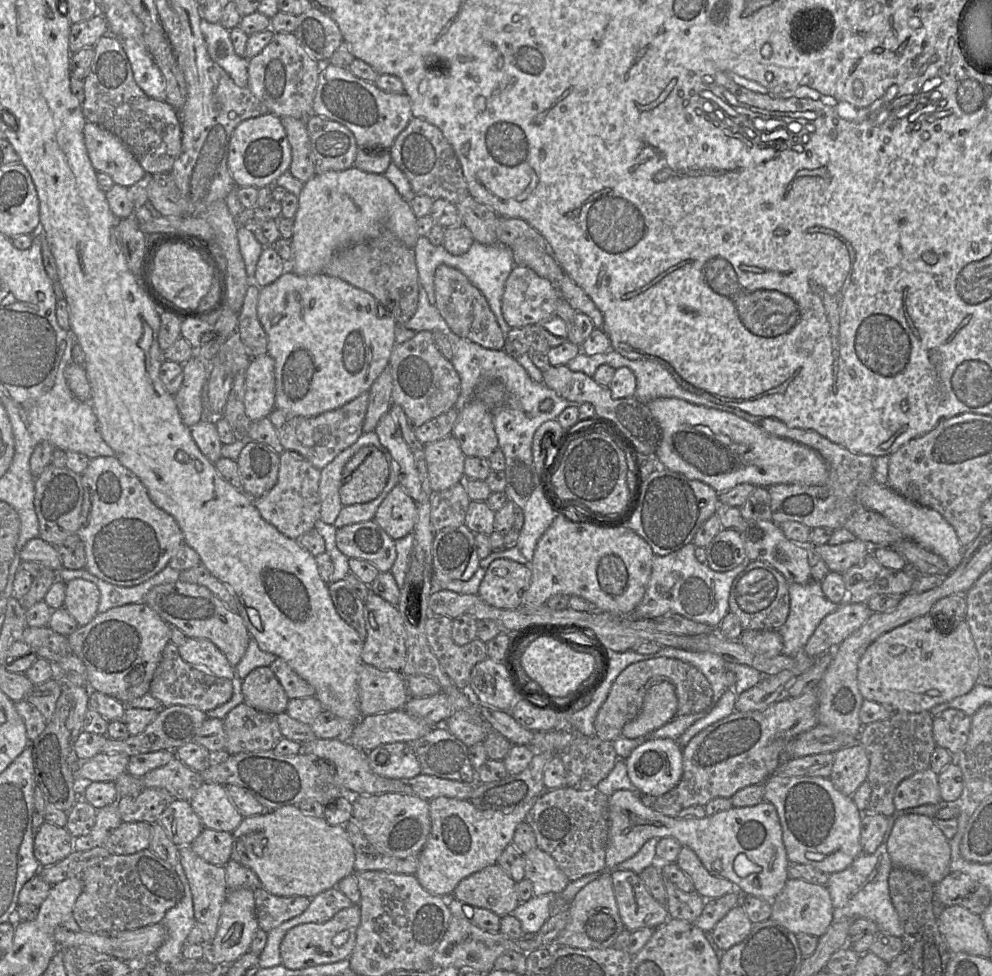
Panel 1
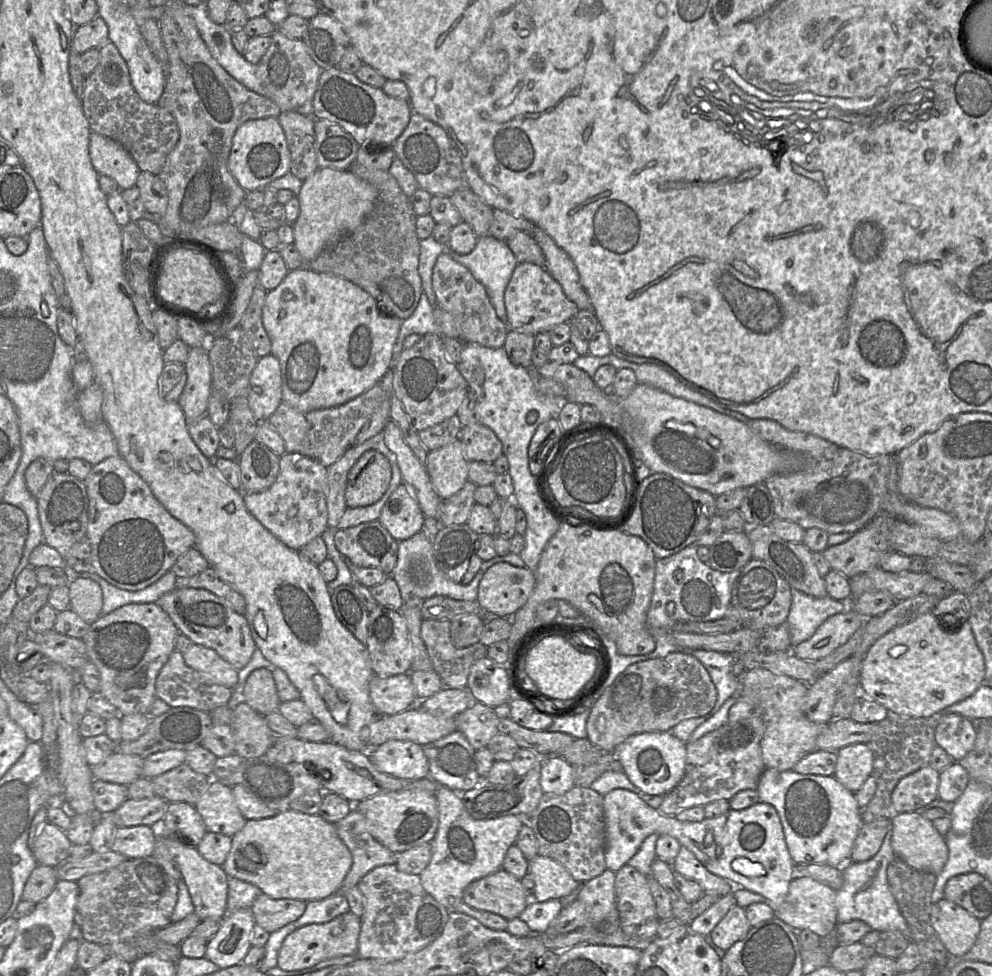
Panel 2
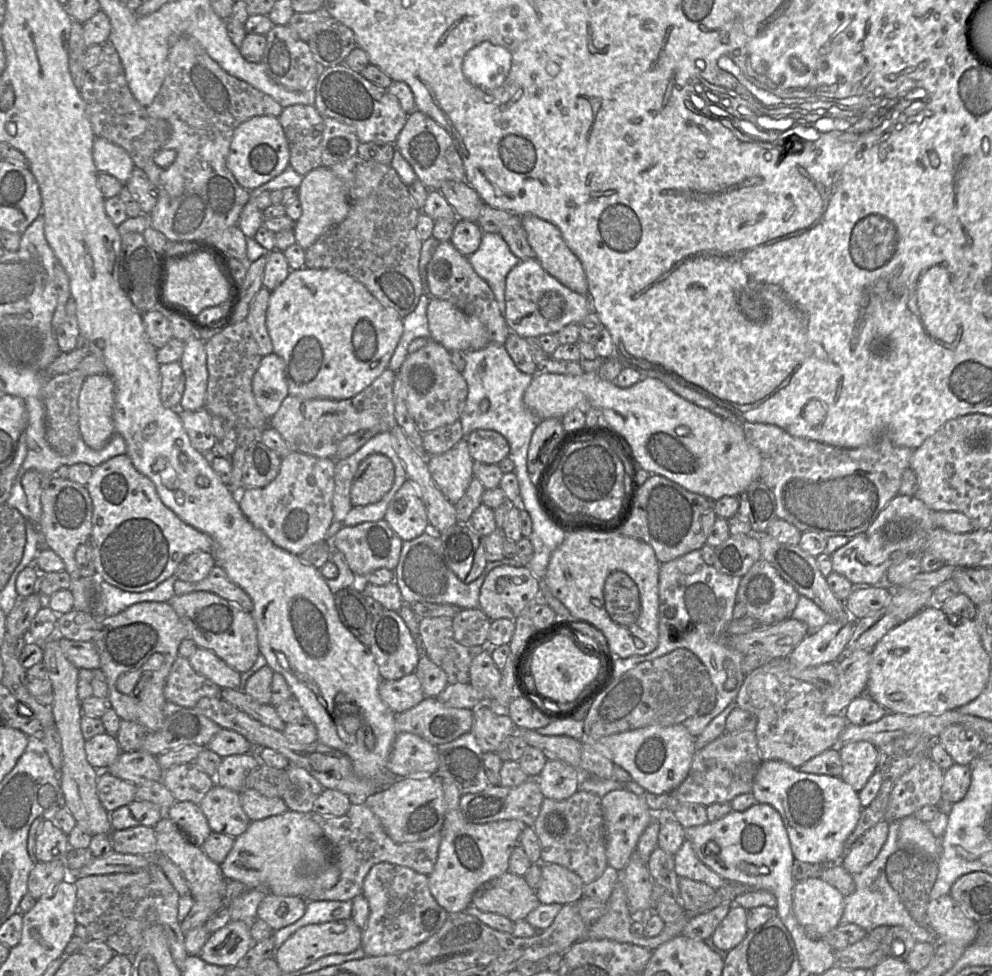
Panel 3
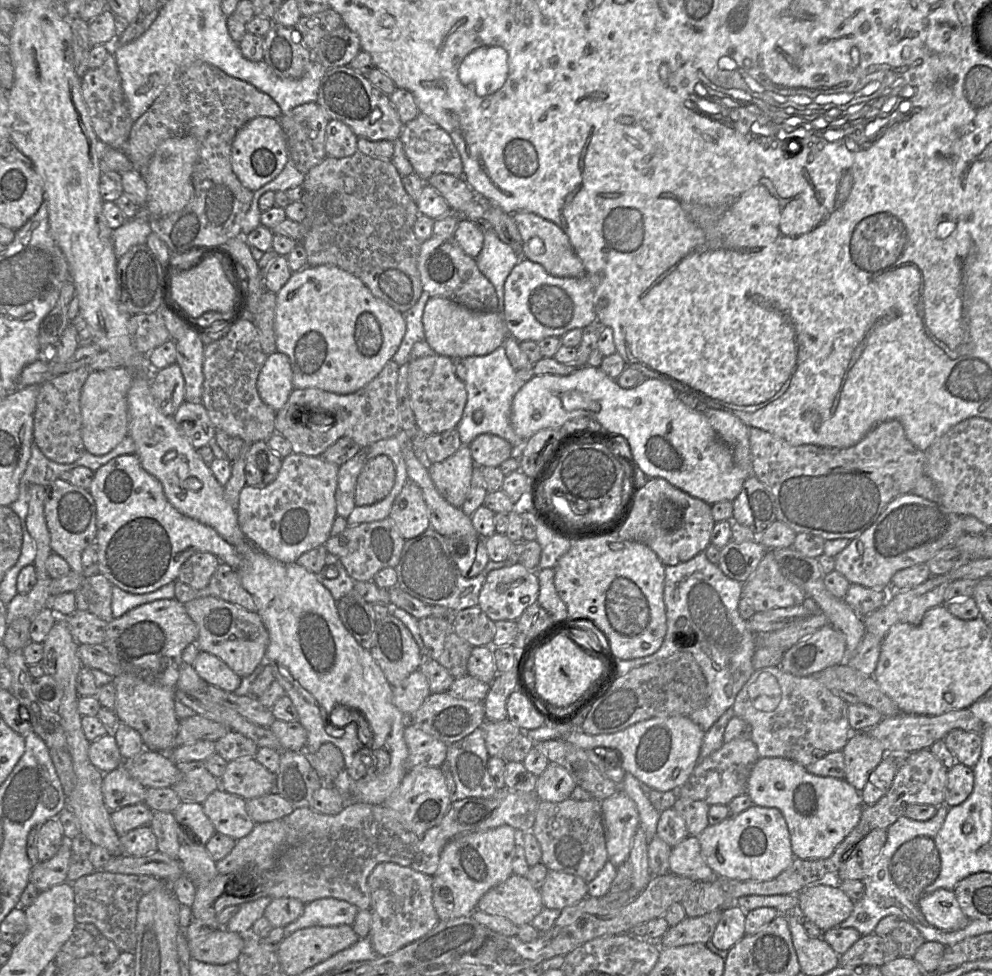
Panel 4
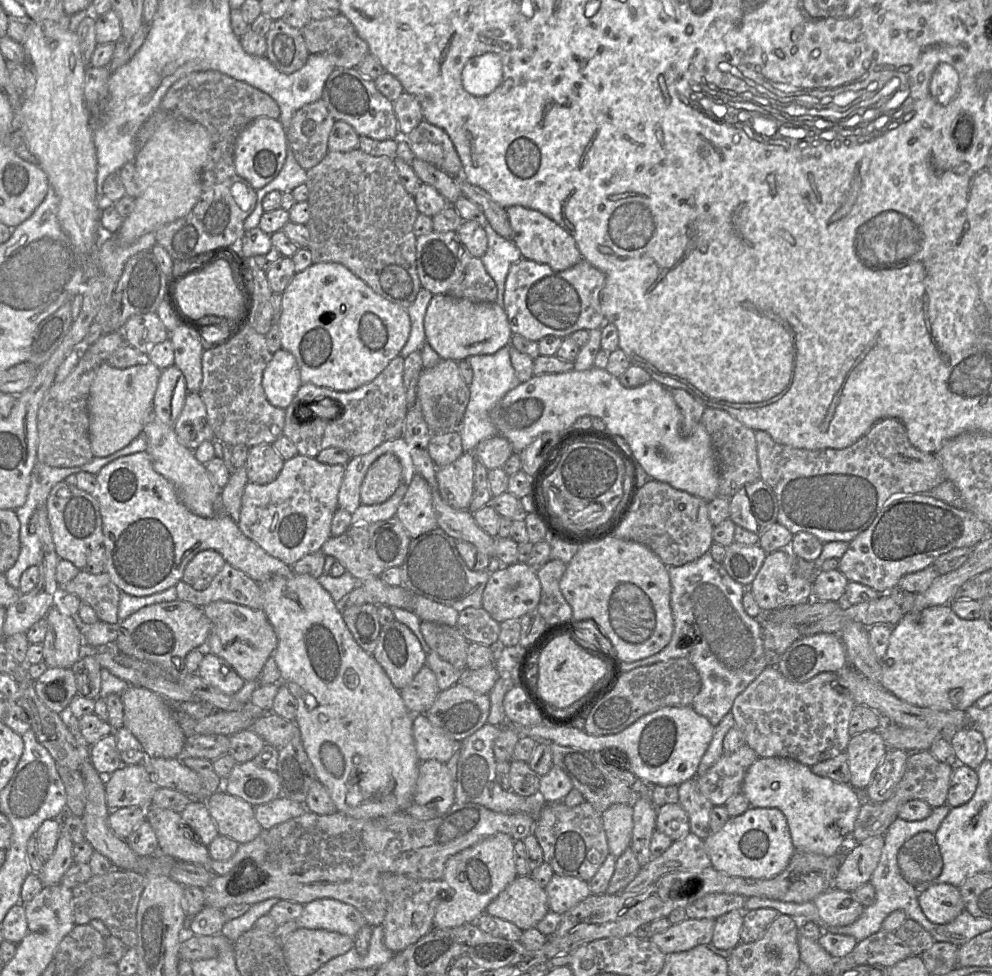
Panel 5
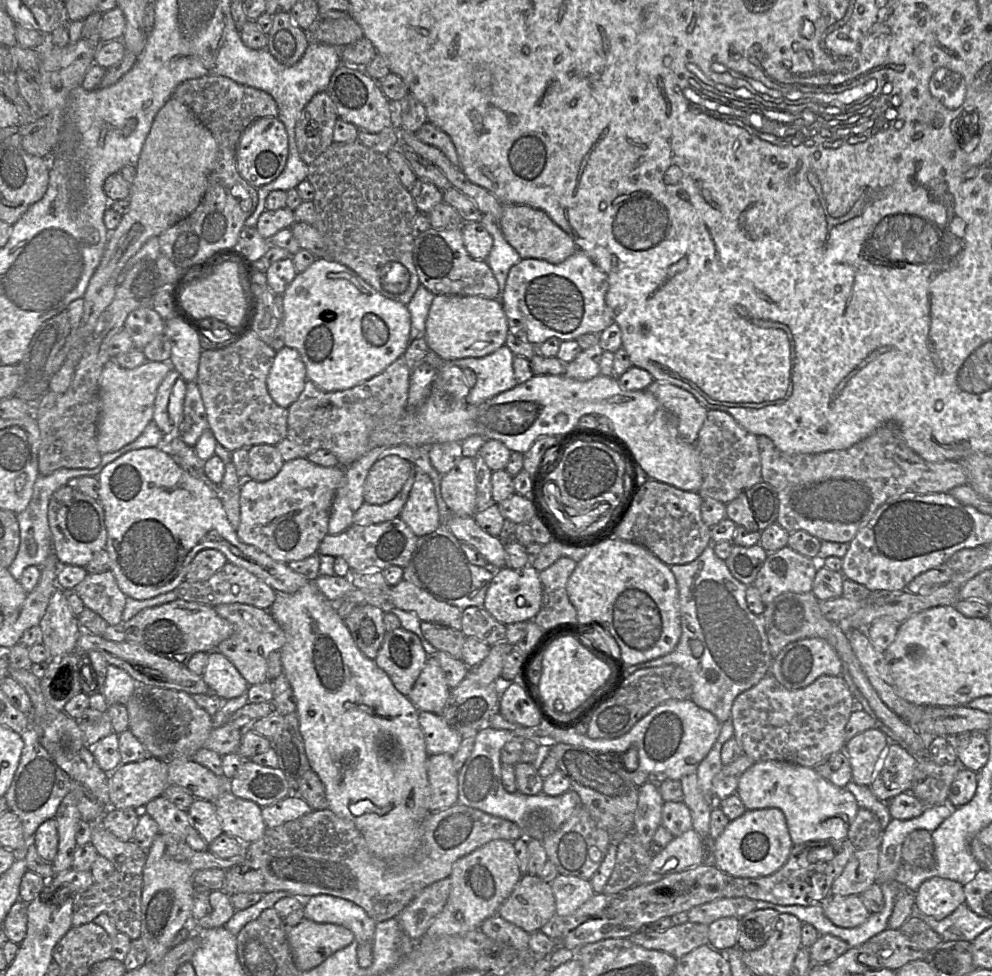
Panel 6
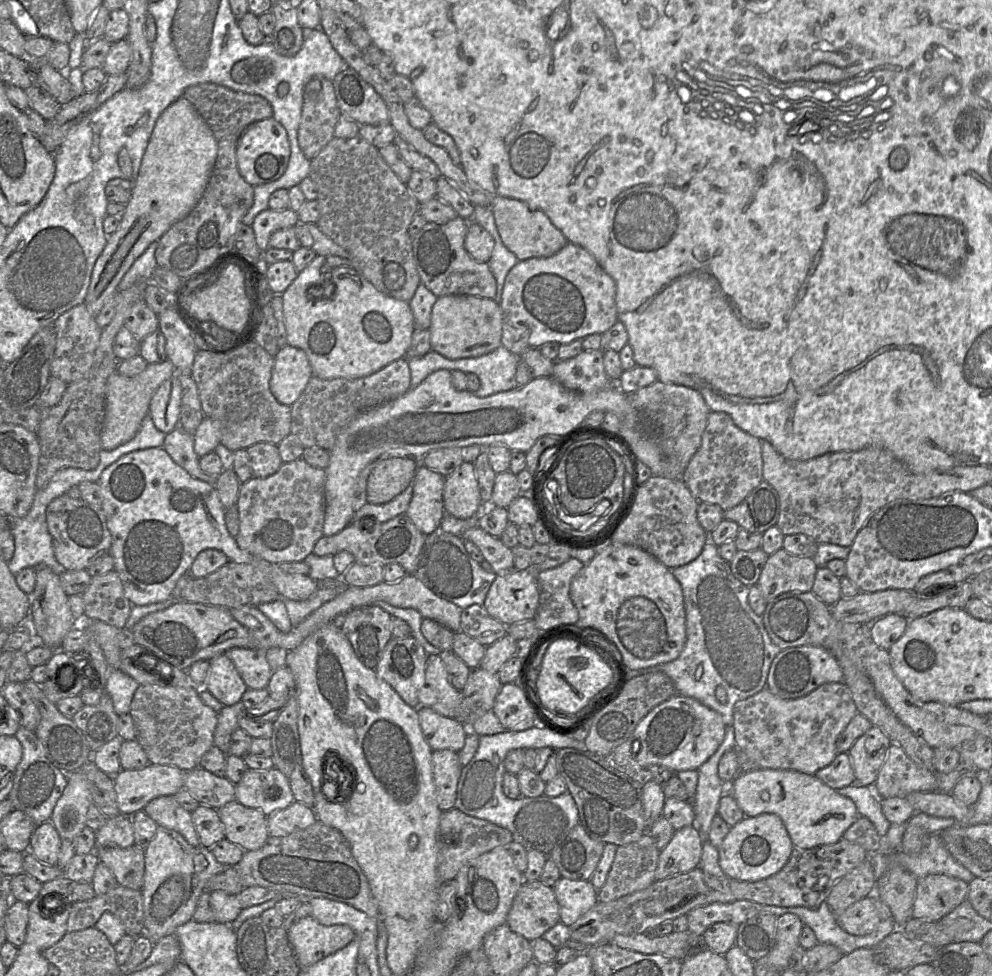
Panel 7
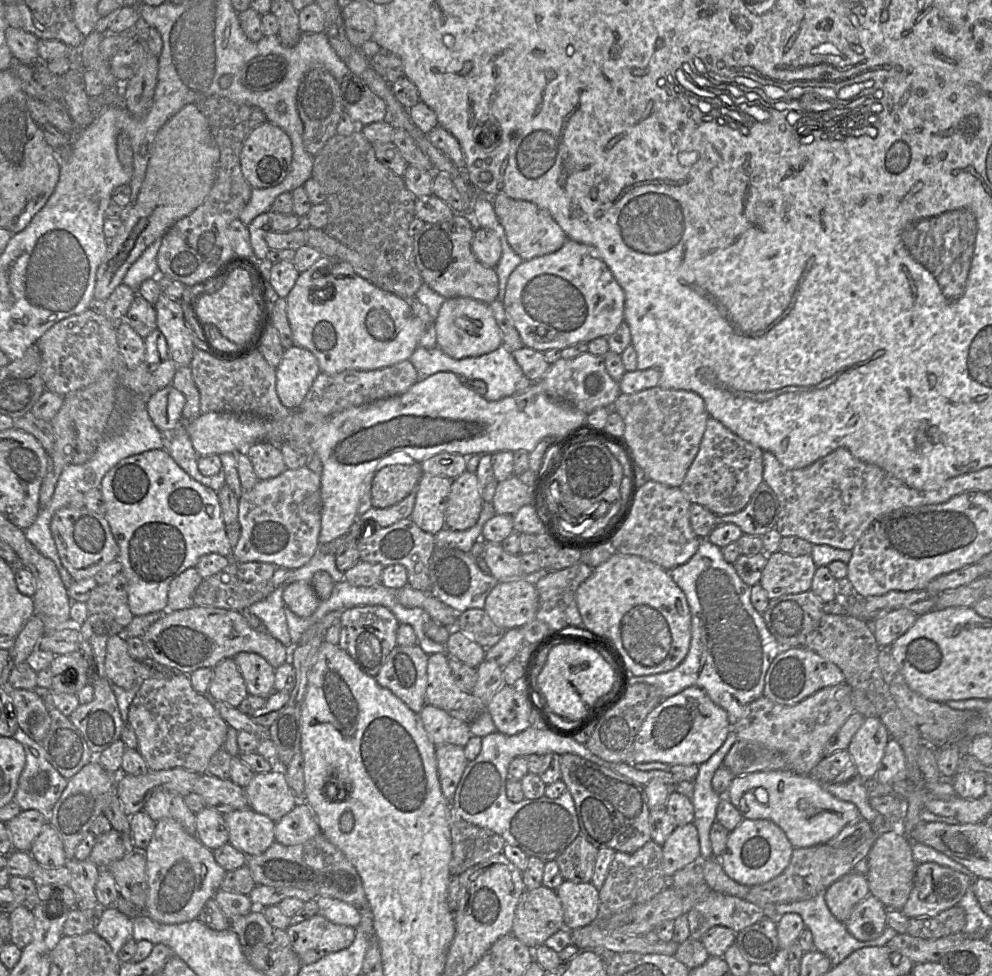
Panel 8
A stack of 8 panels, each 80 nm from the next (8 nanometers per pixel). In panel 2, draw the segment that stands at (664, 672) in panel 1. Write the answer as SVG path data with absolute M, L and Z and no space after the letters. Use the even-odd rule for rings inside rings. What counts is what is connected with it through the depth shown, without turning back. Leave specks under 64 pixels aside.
M671 652L664 657L640 661L627 667L595 701L586 722L587 739L604 752L614 748L629 736L653 731L670 731L683 720L708 714L715 706L717 690L704 665L693 655Z

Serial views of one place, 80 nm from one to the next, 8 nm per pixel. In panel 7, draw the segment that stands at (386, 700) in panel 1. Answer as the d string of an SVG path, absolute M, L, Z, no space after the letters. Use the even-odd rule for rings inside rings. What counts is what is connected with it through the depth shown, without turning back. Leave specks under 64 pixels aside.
M439 654L427 657L424 683L418 691L418 702L420 706L428 707L442 716L459 719L462 694L449 683Z

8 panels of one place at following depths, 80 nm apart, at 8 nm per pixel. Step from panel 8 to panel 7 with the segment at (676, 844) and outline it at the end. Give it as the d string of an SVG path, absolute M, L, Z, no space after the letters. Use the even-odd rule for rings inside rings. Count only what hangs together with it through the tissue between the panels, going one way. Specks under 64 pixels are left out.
M685 826L676 830L669 843L660 851L655 881L699 867L703 844L695 826Z

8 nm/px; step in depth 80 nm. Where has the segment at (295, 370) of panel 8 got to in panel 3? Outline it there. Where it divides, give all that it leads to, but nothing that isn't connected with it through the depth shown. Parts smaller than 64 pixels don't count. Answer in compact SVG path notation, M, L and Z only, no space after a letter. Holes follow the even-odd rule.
M272 352L262 357L252 379L252 390L262 413L272 418L289 395L284 361L279 355Z

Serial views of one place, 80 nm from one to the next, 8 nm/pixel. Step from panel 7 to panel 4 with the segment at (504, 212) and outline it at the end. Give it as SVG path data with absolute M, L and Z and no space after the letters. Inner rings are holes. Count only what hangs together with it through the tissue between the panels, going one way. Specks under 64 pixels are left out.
M516 212L513 218L522 238L521 258L539 263L556 277L583 277L585 267L574 251L568 235L554 222L532 212Z

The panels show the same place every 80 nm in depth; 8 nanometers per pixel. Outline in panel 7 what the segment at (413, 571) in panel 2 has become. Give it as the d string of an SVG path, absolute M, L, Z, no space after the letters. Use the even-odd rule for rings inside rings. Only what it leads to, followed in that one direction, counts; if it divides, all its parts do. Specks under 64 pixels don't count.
M439 526L437 530L426 536L413 575L438 597L465 609L473 604L483 605L497 574L484 570L472 559L464 547L461 536L445 532Z

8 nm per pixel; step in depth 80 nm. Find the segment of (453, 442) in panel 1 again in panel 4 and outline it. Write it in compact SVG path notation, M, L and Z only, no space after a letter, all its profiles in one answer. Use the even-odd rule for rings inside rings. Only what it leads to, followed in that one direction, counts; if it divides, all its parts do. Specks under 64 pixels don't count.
M463 445L441 462L430 463L429 475L440 495L452 506L460 508L470 489L474 461L469 445Z

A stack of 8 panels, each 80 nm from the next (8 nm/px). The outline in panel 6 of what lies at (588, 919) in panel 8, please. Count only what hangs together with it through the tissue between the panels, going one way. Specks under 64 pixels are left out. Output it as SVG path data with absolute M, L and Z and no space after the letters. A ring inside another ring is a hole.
M559 874L551 883L556 902L556 914L566 918L594 894L591 882L576 876Z

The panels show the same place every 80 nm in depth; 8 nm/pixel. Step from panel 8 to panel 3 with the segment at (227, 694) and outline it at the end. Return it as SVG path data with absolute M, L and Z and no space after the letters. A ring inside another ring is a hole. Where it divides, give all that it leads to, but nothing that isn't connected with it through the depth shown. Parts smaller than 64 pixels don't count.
M198 647L188 658L191 667L221 689L238 689L241 674L230 667L214 652Z

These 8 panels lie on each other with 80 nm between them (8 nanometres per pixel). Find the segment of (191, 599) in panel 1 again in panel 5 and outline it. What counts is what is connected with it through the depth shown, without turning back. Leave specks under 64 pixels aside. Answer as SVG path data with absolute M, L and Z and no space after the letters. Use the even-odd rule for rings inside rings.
M217 601L203 607L212 623L212 629L205 645L206 652L227 661L245 681L258 681L269 657L273 656L278 638L265 612L247 606L225 601Z

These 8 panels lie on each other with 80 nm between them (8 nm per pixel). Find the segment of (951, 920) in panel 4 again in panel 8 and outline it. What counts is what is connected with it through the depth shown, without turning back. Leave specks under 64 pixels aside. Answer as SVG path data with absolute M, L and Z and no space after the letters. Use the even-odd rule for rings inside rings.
M934 862L917 864L914 885L901 908L908 918L935 916L960 901L972 879Z

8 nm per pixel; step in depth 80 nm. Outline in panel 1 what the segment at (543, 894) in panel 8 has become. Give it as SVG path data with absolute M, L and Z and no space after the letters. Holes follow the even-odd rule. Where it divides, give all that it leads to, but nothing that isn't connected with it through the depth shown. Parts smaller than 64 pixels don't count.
M497 863L461 880L447 899L491 910L500 917L511 914L520 904L517 882Z

